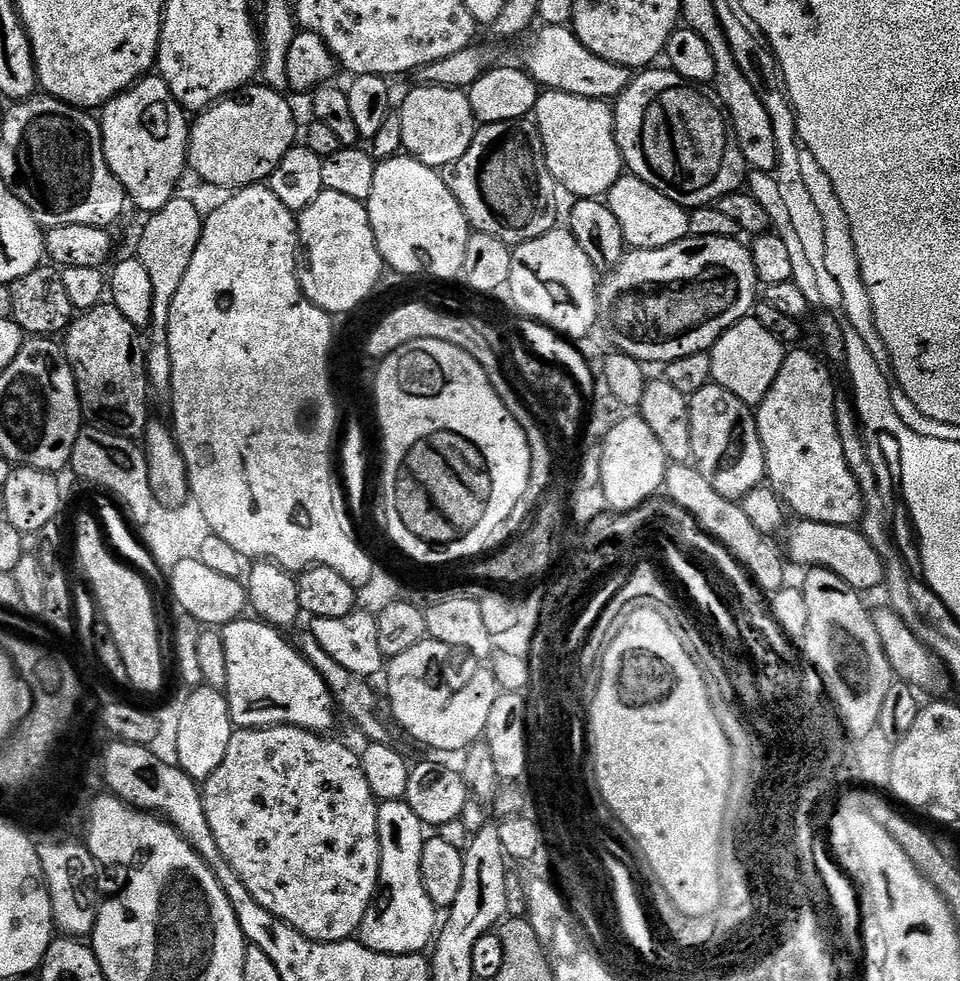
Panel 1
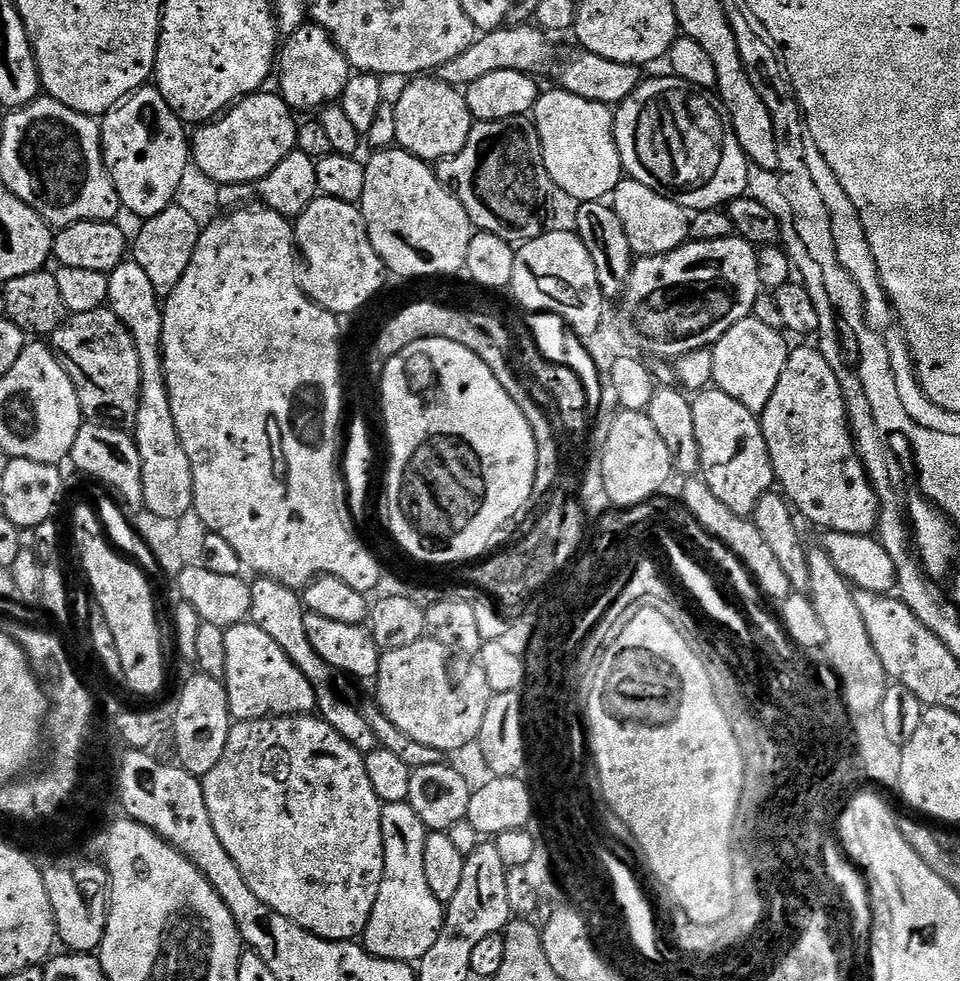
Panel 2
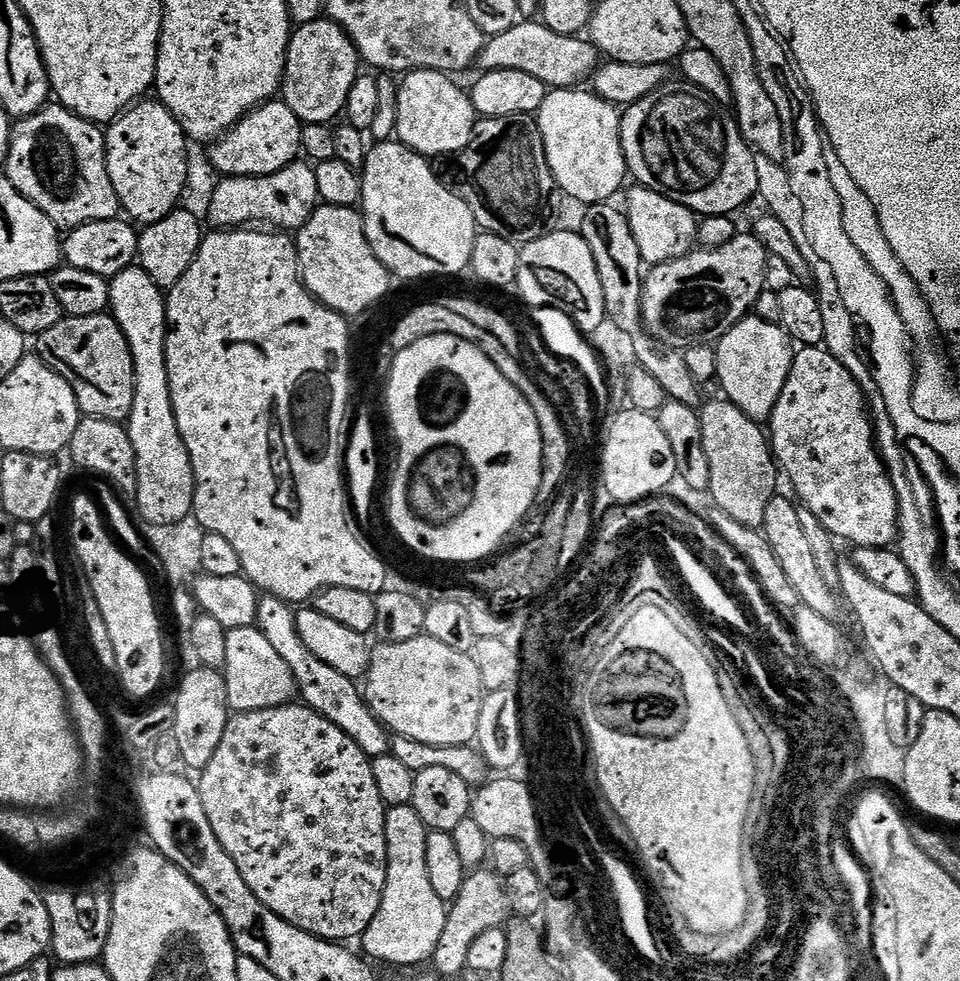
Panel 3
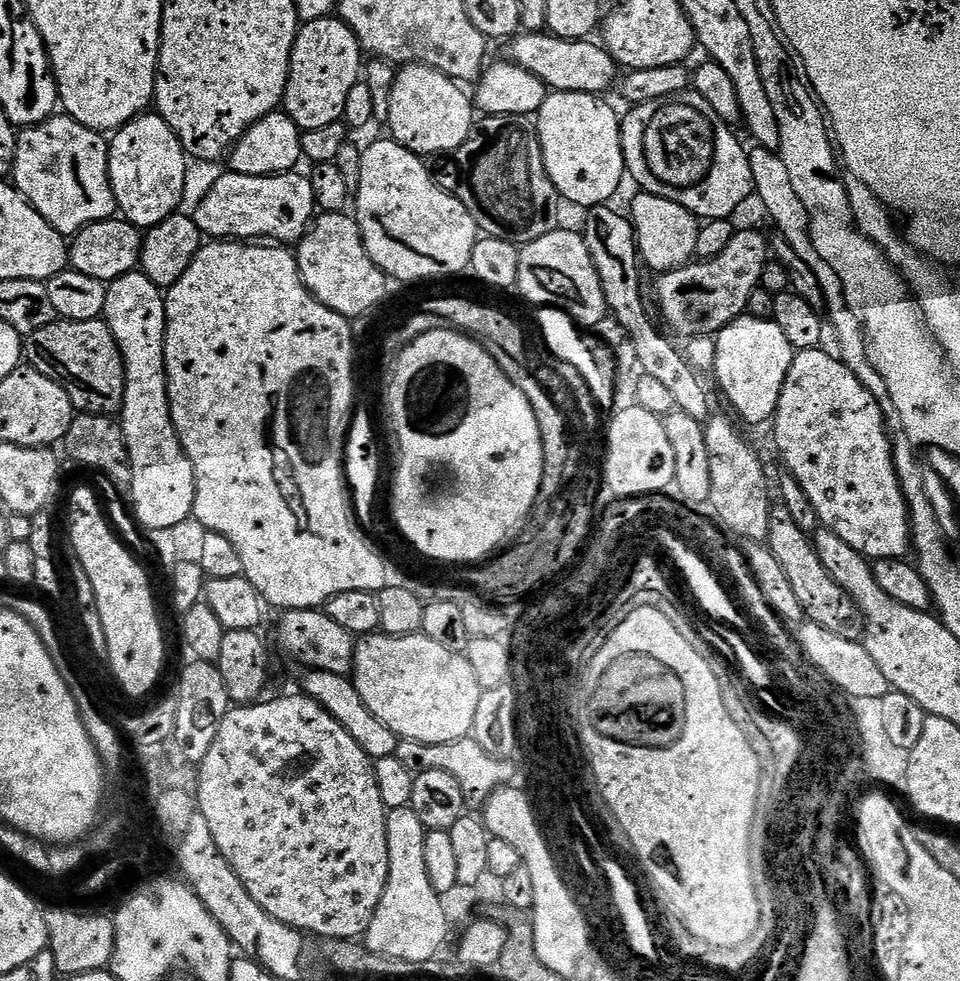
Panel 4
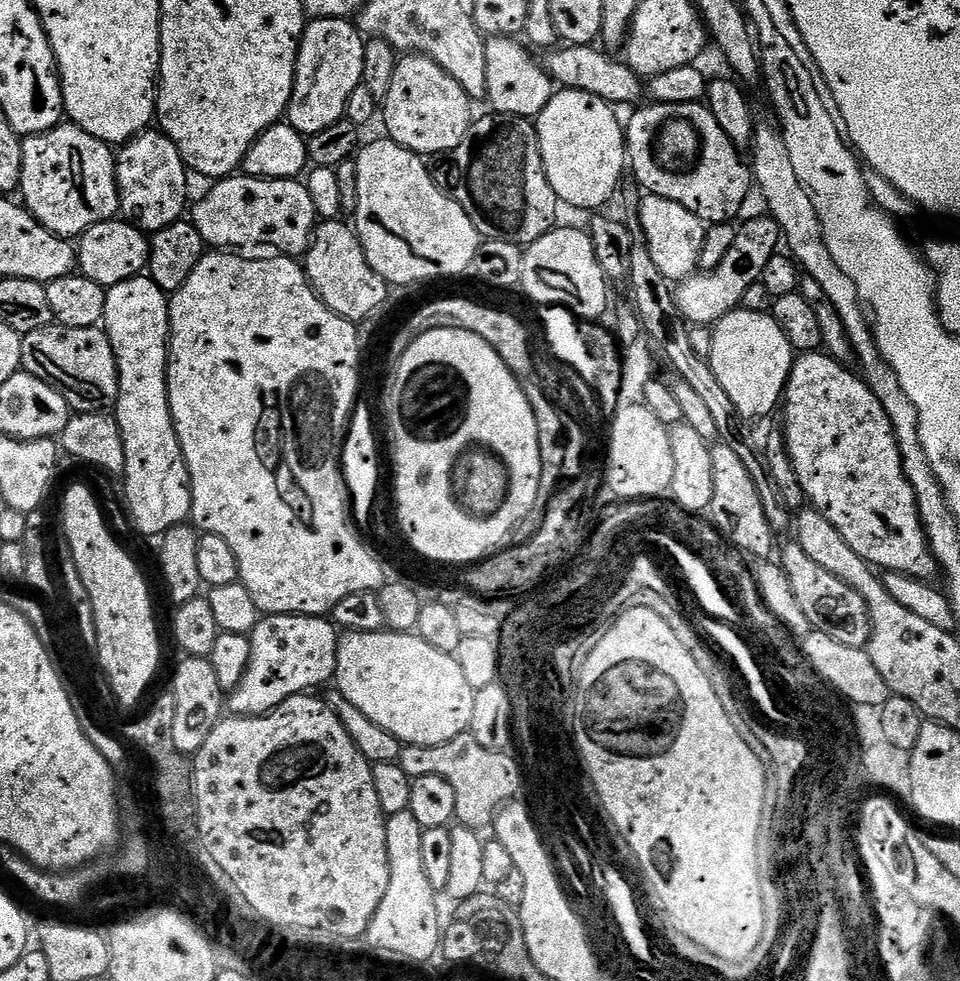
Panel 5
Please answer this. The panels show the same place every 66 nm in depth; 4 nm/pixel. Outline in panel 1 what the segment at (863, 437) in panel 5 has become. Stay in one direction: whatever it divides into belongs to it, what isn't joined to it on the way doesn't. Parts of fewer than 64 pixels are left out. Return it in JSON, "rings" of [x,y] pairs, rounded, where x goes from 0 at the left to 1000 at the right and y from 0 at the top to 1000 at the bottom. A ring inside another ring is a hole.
{"rings":[[[822,358],[815,369],[815,377],[810,377],[810,385],[806,385],[806,393],[802,393],[798,406],[794,406],[786,417],[790,442],[794,446],[794,459],[798,467],[798,489],[815,507],[818,515],[830,522],[832,529],[888,536],[900,522],[899,506],[895,491],[883,474],[880,445],[871,439],[871,391],[863,380],[864,372],[851,363],[846,359]]]}

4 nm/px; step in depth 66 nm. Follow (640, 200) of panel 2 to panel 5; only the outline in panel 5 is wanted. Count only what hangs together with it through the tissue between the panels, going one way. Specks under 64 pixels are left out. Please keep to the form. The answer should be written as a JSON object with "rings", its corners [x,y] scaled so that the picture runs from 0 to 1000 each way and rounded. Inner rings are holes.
{"rings":[[[672,199],[666,207],[669,233],[673,236],[677,263],[697,287],[714,285],[728,274],[734,227],[715,210],[698,206],[689,200]]]}

